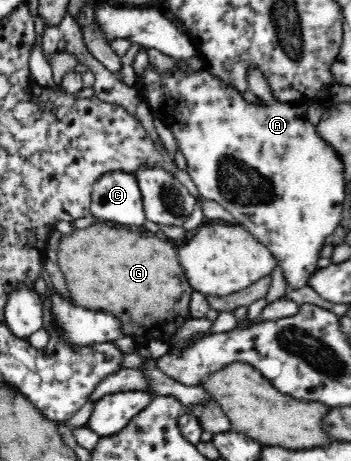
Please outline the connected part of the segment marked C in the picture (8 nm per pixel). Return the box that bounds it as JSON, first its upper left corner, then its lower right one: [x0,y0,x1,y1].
[90,171,145,227]

